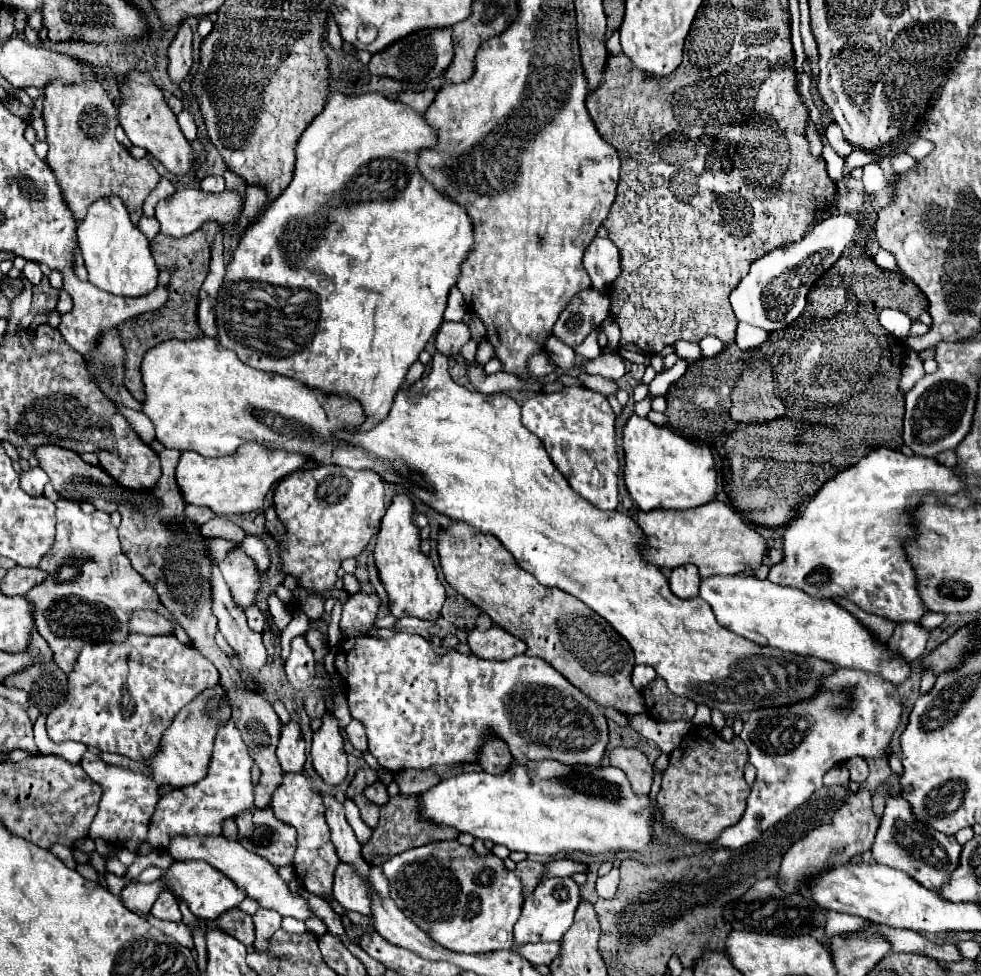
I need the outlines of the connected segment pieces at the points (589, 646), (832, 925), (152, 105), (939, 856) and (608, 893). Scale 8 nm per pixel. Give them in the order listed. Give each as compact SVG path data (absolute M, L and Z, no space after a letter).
M454 522L452 526L444 528L444 534L440 534L438 538L438 554L440 554L440 564L444 566L442 572L448 584L454 590L458 590L466 600L476 604L482 612L486 612L500 628L524 640L528 644L528 650L526 650L528 656L538 656L546 660L552 668L556 668L578 690L582 690L588 698L596 700L600 706L610 706L630 716L646 712L646 706L642 702L644 696L630 682L632 668L636 664L634 652L630 644L602 616L598 616L578 598L558 588L546 588L538 584L532 574L528 574L526 570L518 566L514 556L502 546L502 542L496 536L474 532L474 528L464 522Z
M838 912L828 914L828 924L826 924L828 938L836 934L856 934L862 930L876 930L876 928L870 928L862 918L854 918L850 914L838 914Z
M140 72L128 74L128 78L124 78L124 82L120 86L120 92L122 92L120 124L126 132L126 136L130 138L130 142L134 146L146 148L172 174L190 174L194 170L196 152L192 150L190 142L182 134L176 114L170 110L162 90L152 82L152 78L148 74L140 74Z
M892 796L886 798L882 822L876 840L872 844L872 854L878 864L902 870L928 890L938 890L958 866L960 850L962 846L956 842L954 836L946 836L934 830L932 826L918 822L914 814L910 814L910 804L904 798L892 798Z
M612 868L606 876L596 880L596 890L600 898L614 898L618 890L618 868Z

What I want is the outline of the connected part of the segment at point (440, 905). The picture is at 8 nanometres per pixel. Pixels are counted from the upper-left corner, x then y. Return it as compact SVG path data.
M458 840L430 842L426 846L396 854L386 864L382 864L382 872L386 872L390 880L390 890L396 906L410 920L414 920L414 924L418 924L424 932L432 932L438 924L440 946L452 952L478 954L504 950L514 944L514 924L520 918L520 910L524 904L524 886L520 878L516 878L516 874L504 866L502 858L494 856L492 852L488 856L480 856L472 846L464 846Z

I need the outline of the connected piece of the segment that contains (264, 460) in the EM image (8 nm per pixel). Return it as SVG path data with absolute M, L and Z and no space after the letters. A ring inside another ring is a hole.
M246 442L232 456L202 458L194 452L184 452L176 468L176 480L184 494L186 504L208 506L218 516L254 512L264 506L264 496L274 482L288 476L290 472L306 466L310 458L300 452L270 450L258 442Z

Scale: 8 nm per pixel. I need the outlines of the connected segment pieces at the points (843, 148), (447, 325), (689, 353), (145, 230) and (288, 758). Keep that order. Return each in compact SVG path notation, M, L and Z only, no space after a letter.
M832 124L832 126L828 126L828 142L830 142L830 146L834 148L834 150L838 150L838 154L842 154L842 156L848 156L850 152L852 152L852 146L844 140L844 136L842 136L842 130L840 130L840 126L838 124Z
M444 322L436 336L436 350L446 356L460 352L460 348L470 340L470 328L464 322Z
M676 342L674 348L676 348L676 354L680 354L682 358L686 358L690 362L696 362L698 358L702 358L698 342Z
M142 218L138 228L142 234L146 234L148 240L154 240L158 236L158 220L156 218Z
M290 718L286 724L282 724L280 742L276 748L276 756L278 756L282 770L284 772L300 772L306 762L304 750L306 748L304 748L300 724L296 722L296 718Z

